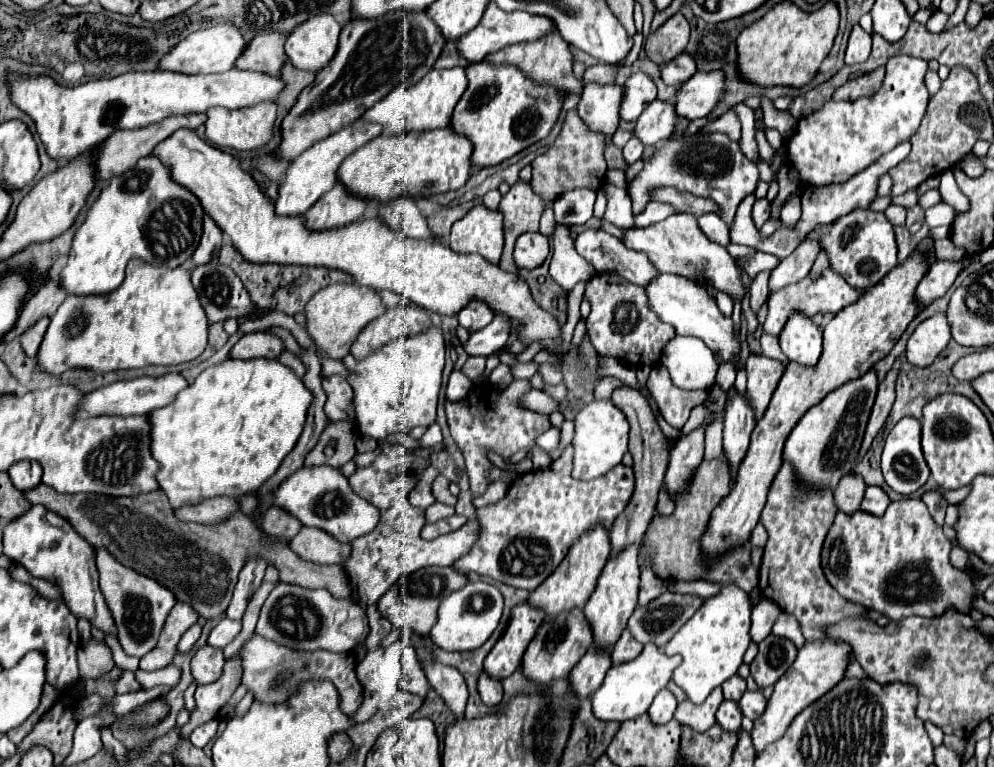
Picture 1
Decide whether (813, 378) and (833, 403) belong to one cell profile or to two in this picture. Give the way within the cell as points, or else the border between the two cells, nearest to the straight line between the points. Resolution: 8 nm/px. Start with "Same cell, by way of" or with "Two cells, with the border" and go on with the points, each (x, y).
Two cells, with the border (789, 435), (800, 421), (800, 418), (810, 408), (822, 402), (832, 390), (840, 388), (846, 382), (860, 378), (860, 376), (863, 376), (874, 367)

